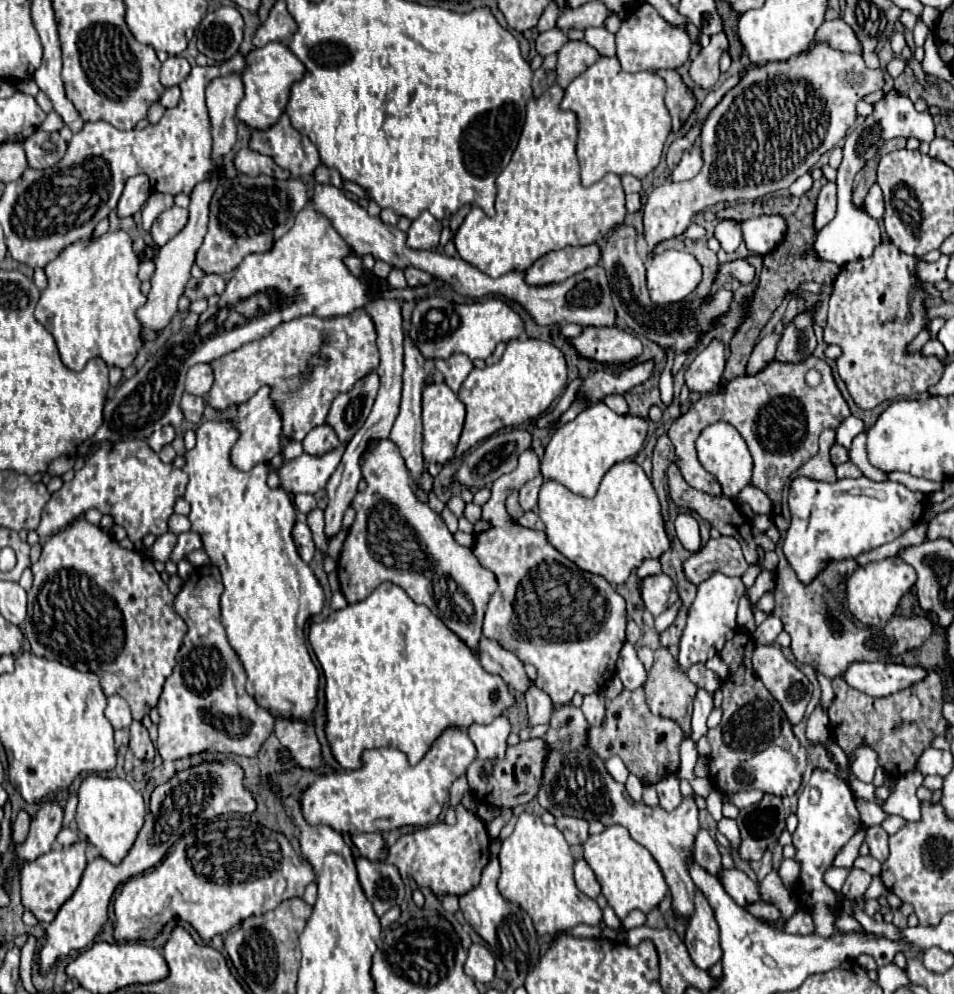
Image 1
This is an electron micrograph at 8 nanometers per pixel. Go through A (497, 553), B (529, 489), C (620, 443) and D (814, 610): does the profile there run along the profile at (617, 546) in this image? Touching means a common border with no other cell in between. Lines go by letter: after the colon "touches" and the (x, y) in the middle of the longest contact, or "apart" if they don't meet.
A: touches (574, 562)
B: touches (537, 495)
C: touches (598, 485)
D: apart

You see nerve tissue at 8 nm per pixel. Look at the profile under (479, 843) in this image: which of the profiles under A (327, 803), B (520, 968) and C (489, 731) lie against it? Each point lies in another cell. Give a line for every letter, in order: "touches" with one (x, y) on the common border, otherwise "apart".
A: touches (426, 825)
B: touches (478, 879)
C: apart

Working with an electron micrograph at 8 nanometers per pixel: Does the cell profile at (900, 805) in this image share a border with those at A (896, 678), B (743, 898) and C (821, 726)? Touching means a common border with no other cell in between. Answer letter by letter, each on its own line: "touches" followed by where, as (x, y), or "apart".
A: apart
B: apart
C: apart

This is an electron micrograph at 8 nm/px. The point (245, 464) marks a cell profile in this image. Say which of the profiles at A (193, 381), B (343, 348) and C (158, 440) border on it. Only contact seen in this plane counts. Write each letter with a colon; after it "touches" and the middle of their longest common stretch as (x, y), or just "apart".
A: apart
B: touches (273, 405)
C: apart

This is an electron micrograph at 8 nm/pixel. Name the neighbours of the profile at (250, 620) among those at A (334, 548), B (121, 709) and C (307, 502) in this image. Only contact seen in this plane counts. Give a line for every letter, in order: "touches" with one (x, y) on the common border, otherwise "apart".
A: apart
B: apart
C: touches (294, 505)

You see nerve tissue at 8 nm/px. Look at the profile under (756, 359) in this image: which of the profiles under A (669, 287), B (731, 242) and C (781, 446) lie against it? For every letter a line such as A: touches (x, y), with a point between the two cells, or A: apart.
A: apart
B: apart
C: touches (760, 370)

